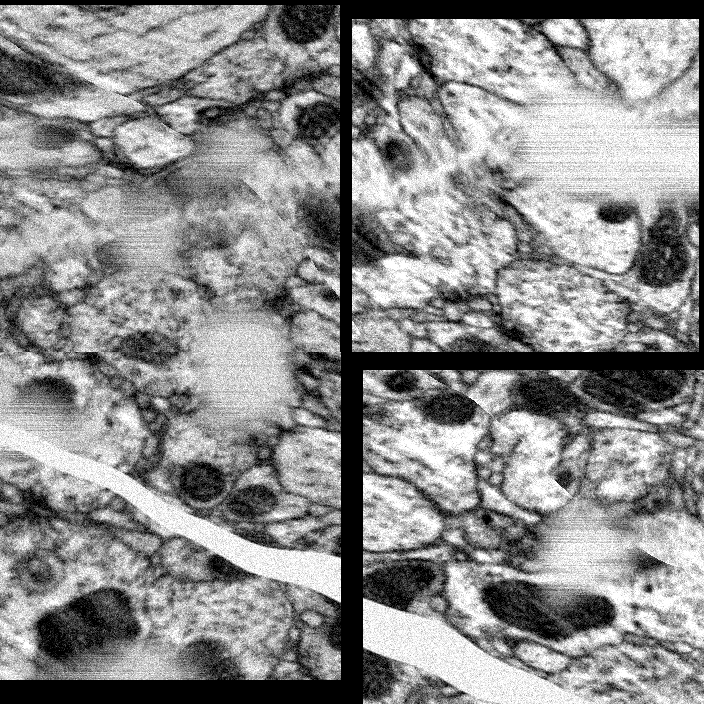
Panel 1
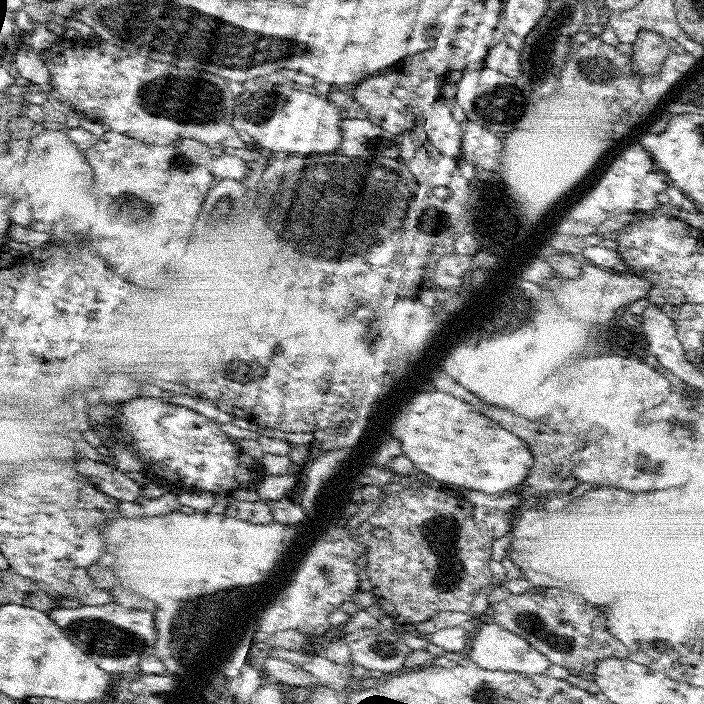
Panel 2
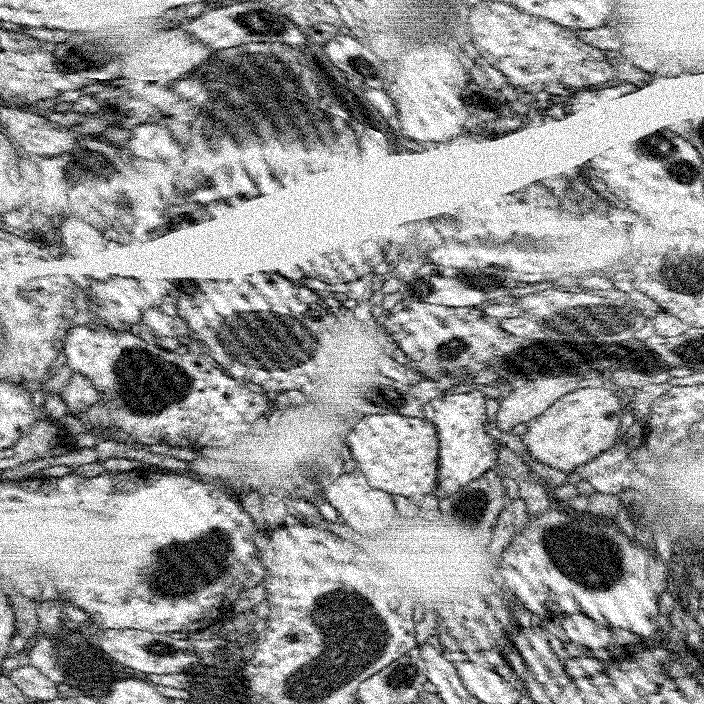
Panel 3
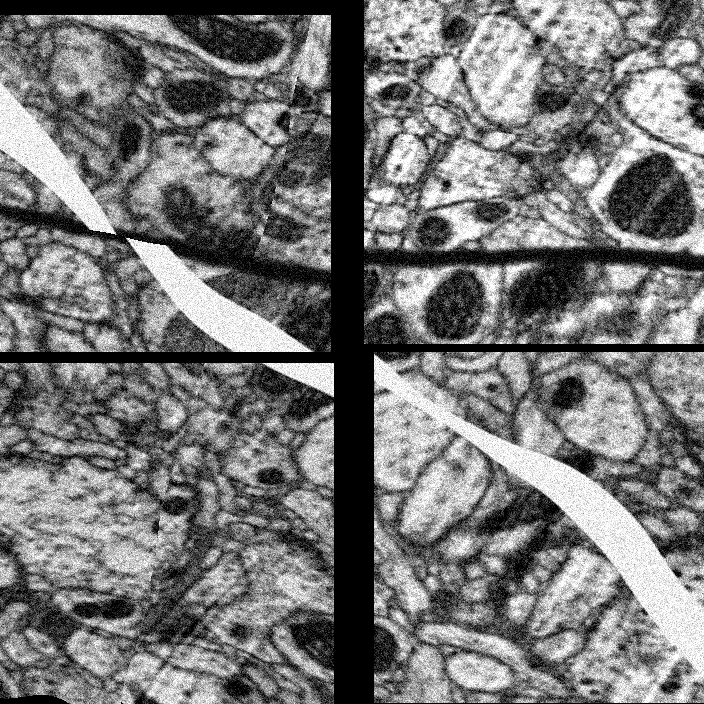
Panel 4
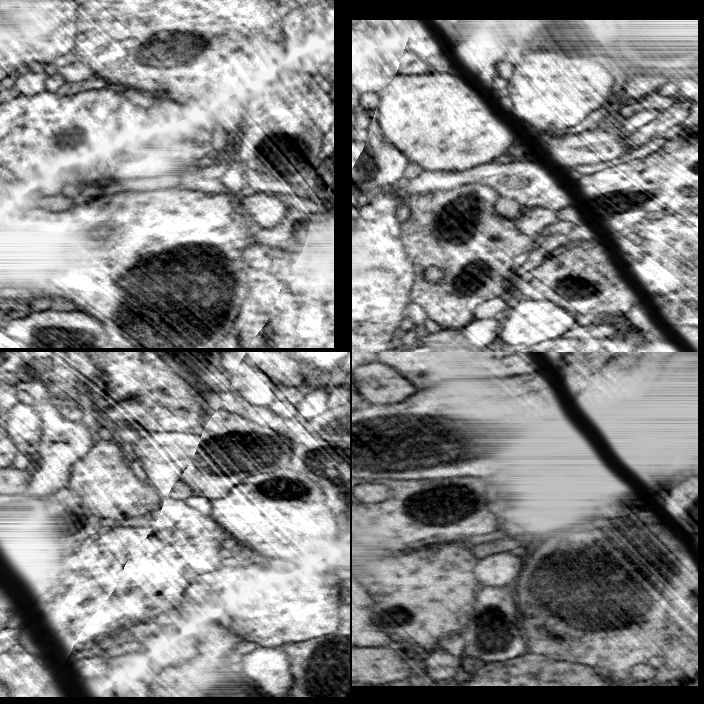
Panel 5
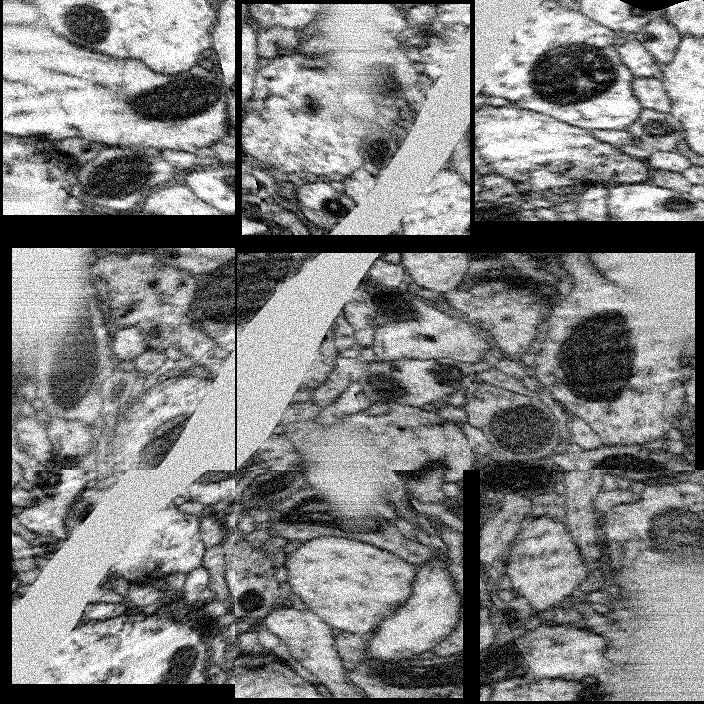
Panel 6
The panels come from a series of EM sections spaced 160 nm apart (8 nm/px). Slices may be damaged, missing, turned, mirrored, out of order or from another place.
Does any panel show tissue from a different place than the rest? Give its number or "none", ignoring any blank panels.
none

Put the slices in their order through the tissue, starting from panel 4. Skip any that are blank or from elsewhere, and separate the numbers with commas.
4, 6, 3, 1, 5, 2

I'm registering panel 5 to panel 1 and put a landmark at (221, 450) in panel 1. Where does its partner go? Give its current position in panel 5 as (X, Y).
(301, 126)

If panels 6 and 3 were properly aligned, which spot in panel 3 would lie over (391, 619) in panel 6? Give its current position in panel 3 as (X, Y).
(423, 476)

